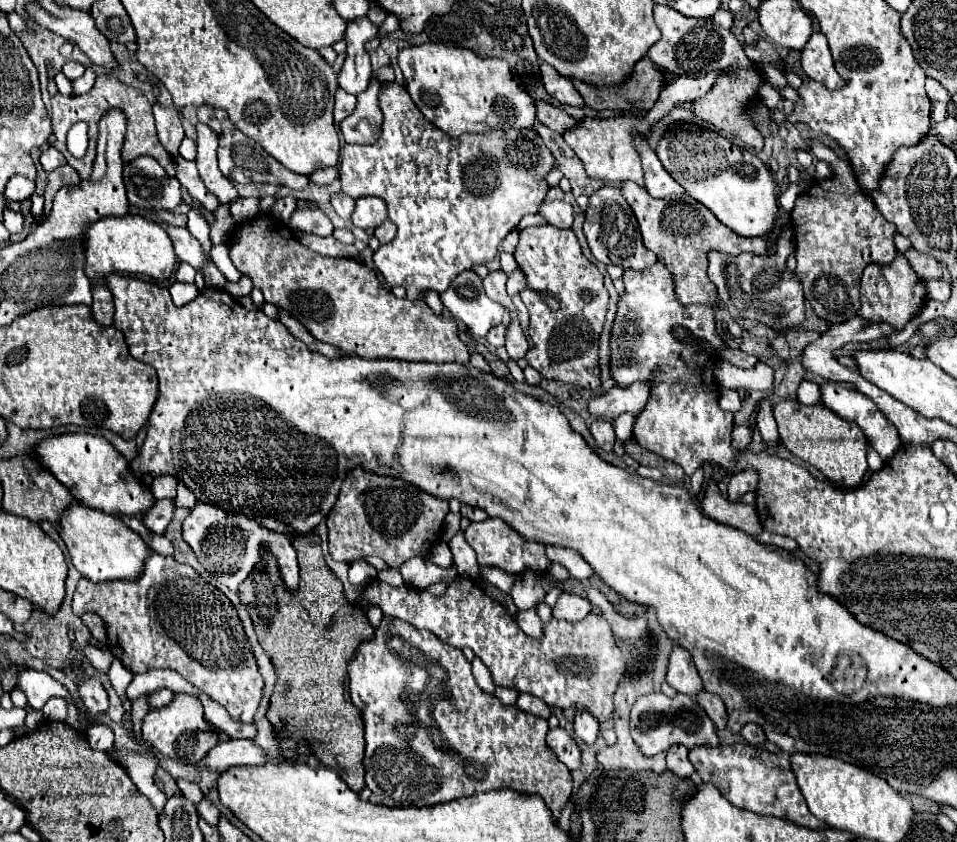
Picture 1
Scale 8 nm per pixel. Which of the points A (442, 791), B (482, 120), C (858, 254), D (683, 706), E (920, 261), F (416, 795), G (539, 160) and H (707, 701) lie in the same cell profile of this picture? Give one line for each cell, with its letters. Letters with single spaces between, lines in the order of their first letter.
A F
B
C
D
E
G
H

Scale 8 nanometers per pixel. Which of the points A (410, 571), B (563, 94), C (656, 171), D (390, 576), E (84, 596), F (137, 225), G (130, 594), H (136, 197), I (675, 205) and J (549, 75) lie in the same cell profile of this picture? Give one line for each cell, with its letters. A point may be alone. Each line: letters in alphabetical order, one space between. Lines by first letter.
A
B J
C
D
E G
F
H
I

